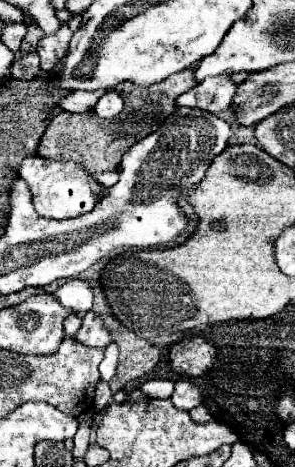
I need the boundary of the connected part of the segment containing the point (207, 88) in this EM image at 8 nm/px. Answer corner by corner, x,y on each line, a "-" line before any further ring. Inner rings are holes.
211,76
193,90
181,94
177,98
177,104
207,110
213,114
223,114
225,110
229,110
231,100
237,94
237,86
239,84
233,82
231,76

